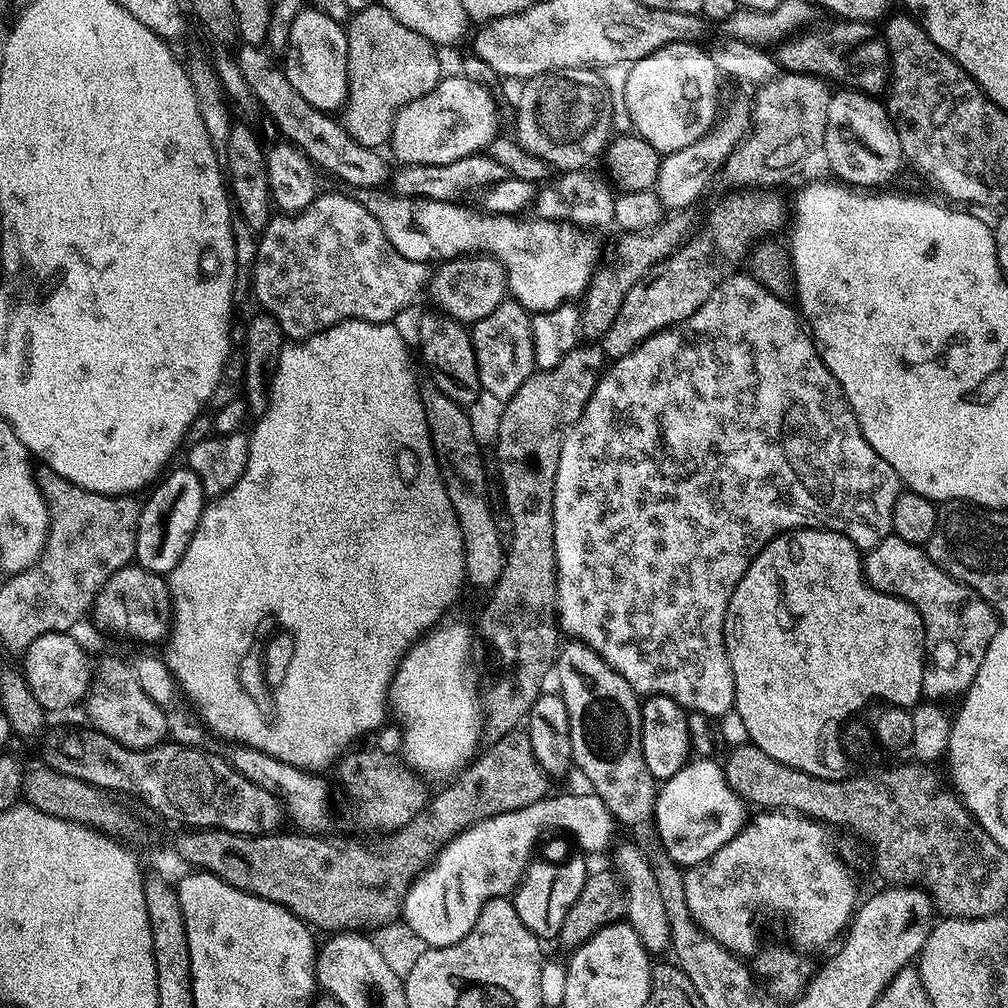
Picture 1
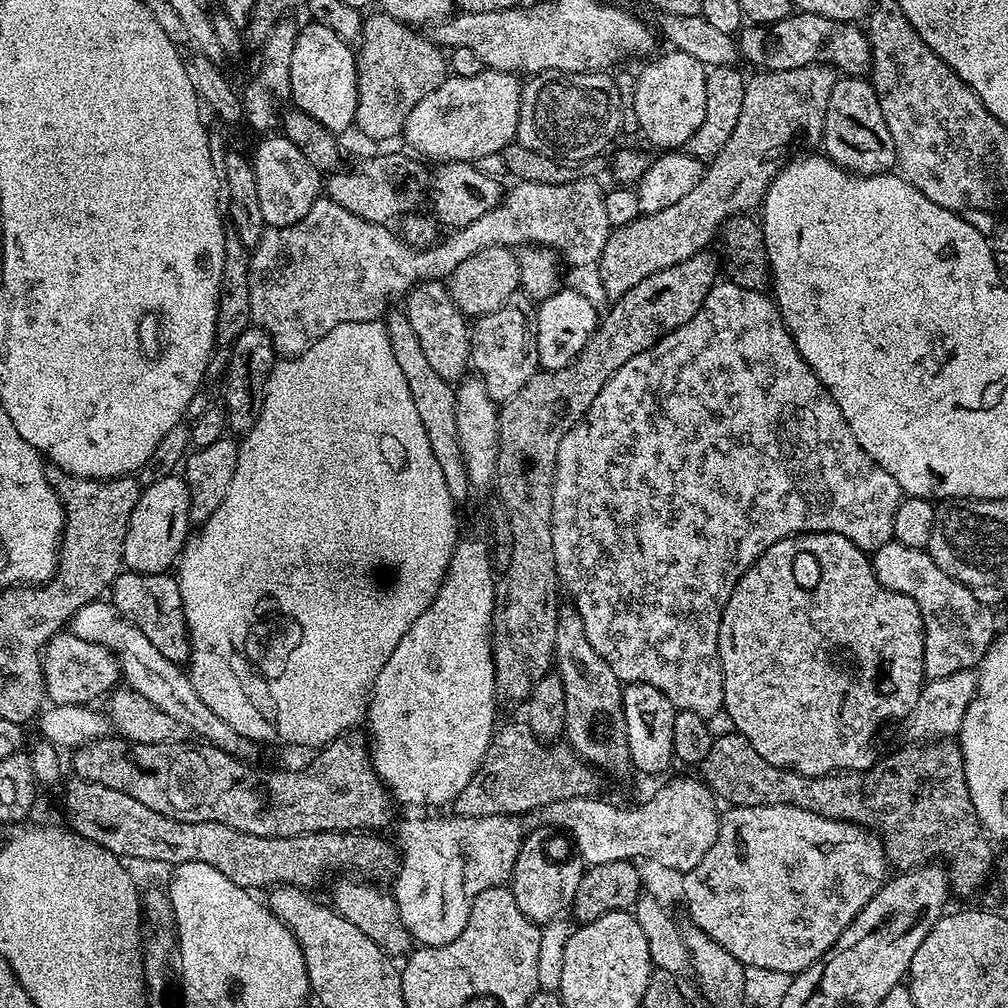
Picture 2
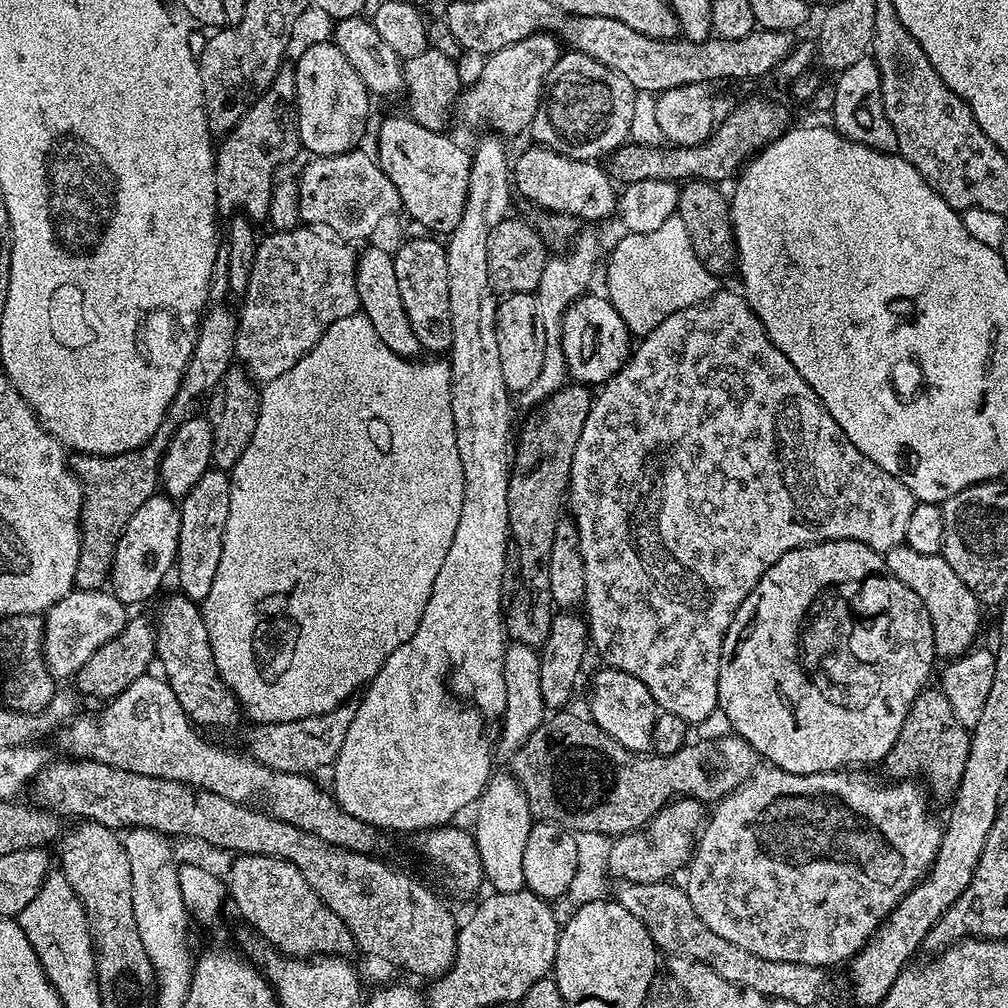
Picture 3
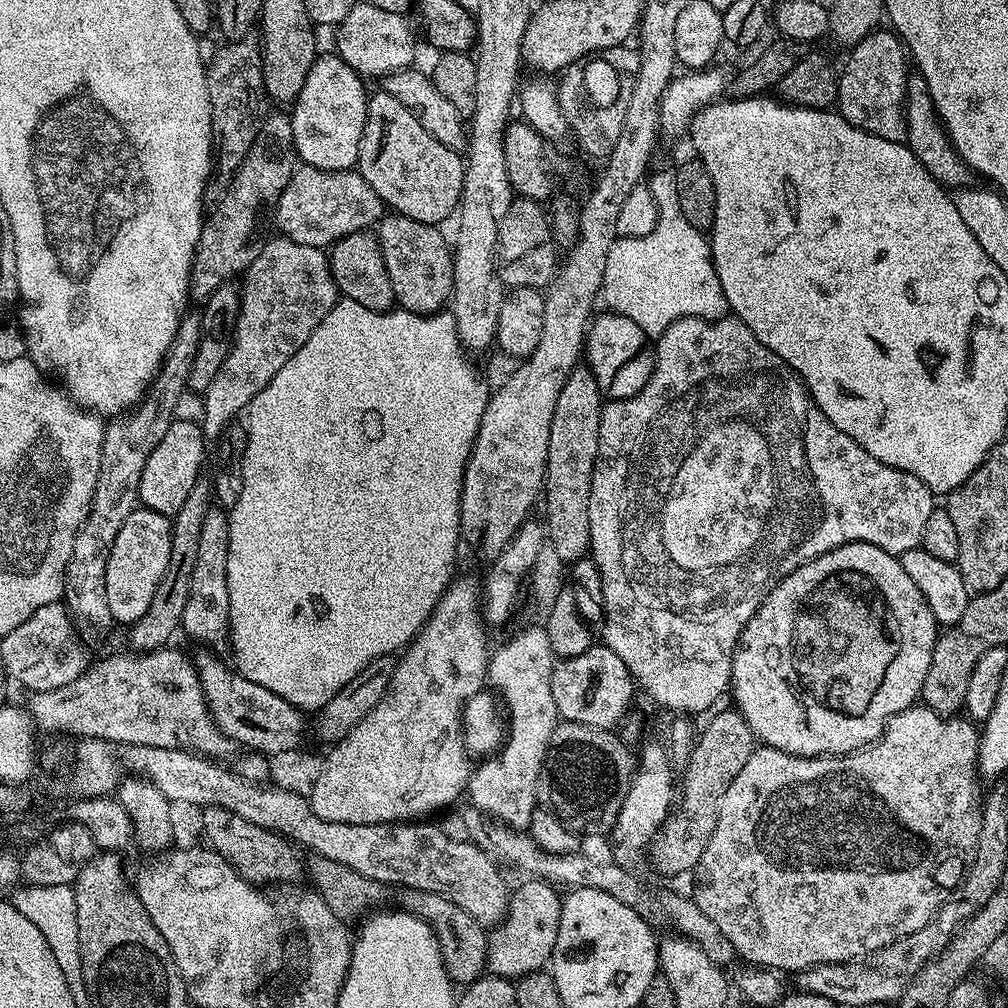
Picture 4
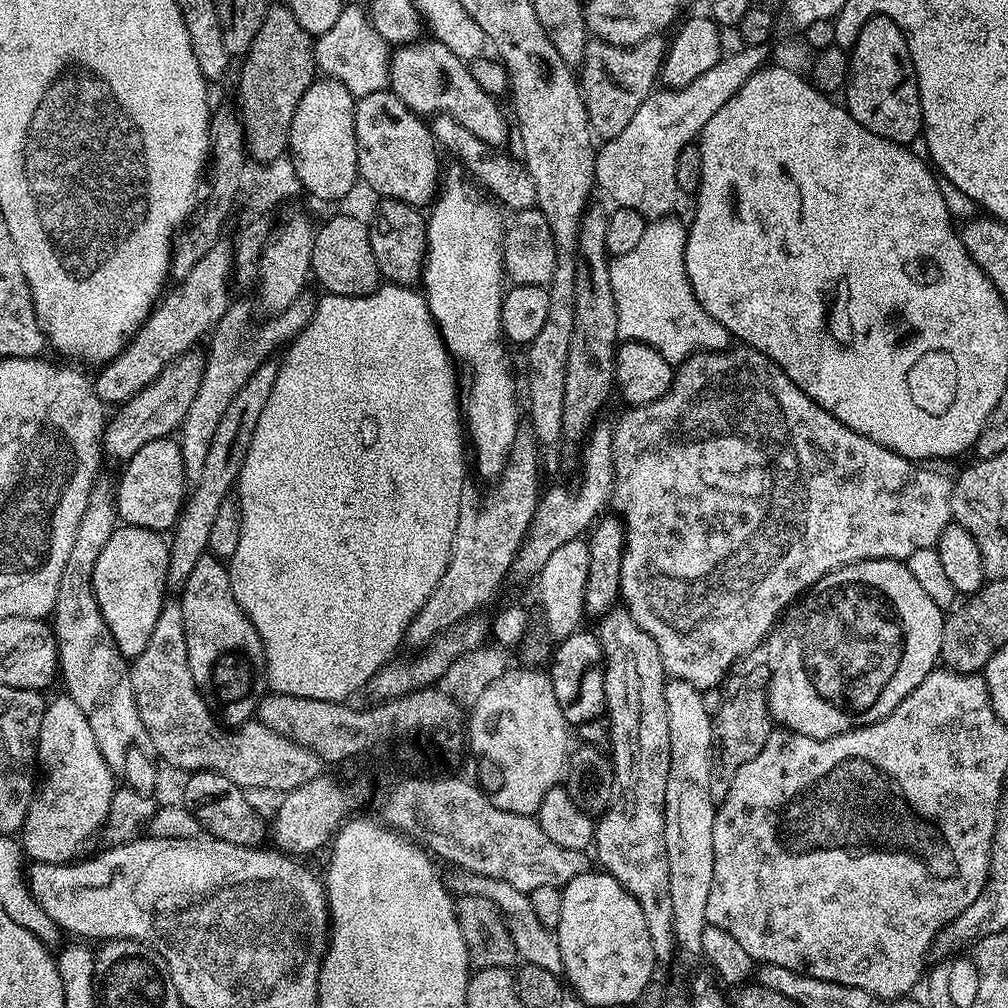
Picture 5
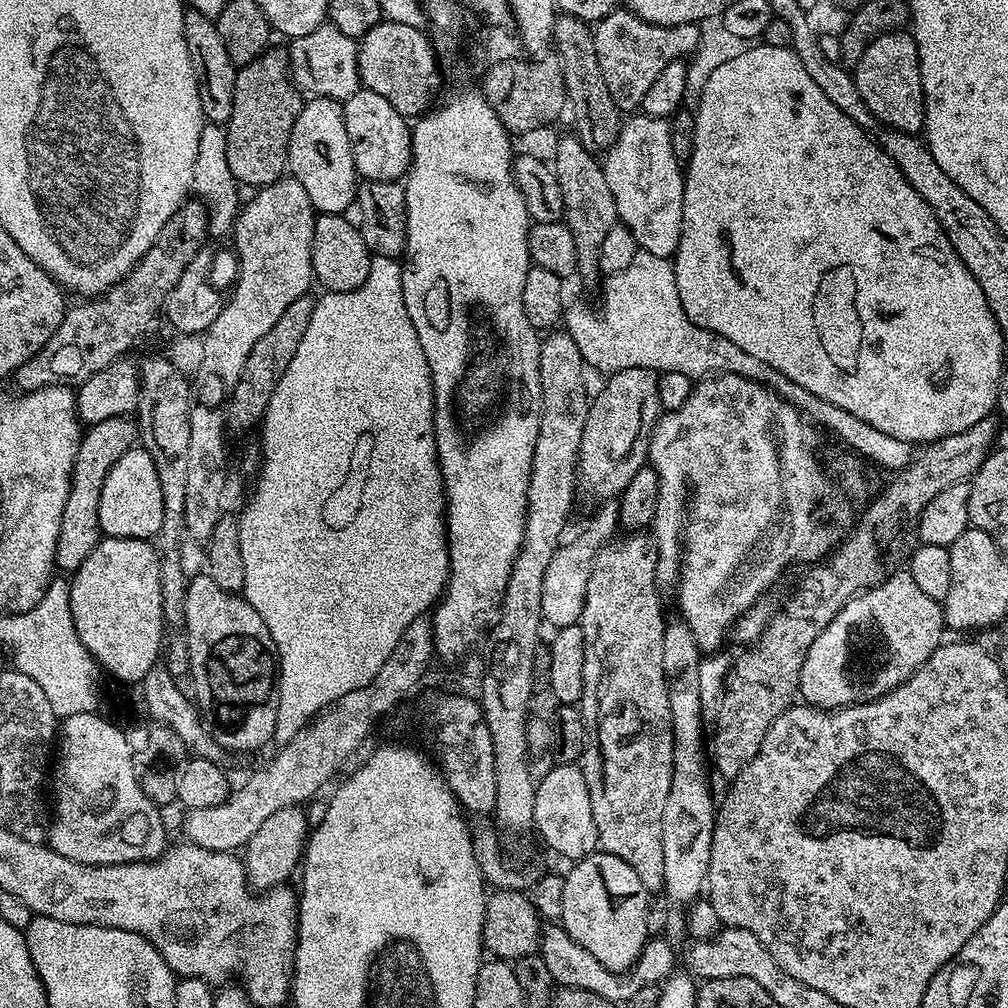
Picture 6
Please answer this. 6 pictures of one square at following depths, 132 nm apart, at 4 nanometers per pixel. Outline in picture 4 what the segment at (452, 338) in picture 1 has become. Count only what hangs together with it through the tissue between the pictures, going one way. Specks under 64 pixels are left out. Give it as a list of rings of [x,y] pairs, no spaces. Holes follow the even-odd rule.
[[[385,214],[380,218],[378,235],[382,258],[386,262],[386,274],[390,274],[390,286],[394,286],[396,304],[405,312],[413,312],[419,316],[432,316],[449,303],[454,282],[452,248],[449,237],[447,240],[440,231],[441,229],[435,224],[418,222],[409,216]]]

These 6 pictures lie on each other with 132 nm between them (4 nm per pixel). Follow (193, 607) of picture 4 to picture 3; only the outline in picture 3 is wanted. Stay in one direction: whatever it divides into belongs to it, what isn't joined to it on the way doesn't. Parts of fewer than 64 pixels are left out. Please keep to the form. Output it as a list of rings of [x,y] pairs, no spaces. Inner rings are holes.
[[[215,466],[209,468],[194,487],[179,501],[180,529],[178,550],[174,565],[174,580],[180,583],[179,591],[186,598],[202,602],[210,594],[218,561],[222,559],[222,538],[226,534],[226,518],[230,518],[230,490],[232,477]]]

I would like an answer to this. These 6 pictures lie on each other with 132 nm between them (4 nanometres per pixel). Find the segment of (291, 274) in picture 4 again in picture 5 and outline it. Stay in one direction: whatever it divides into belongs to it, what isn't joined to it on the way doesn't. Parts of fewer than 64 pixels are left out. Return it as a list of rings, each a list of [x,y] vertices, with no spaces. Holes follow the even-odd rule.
[[[301,294],[282,312],[277,312],[261,328],[252,325],[252,308],[244,300],[233,299],[229,303],[226,314],[217,322],[211,333],[212,345],[206,348],[202,386],[198,386],[198,394],[194,394],[194,402],[190,402],[190,410],[186,410],[186,418],[178,429],[178,443],[182,450],[184,471],[188,474],[199,474],[202,466],[206,466],[206,453],[210,450],[210,438],[214,438],[214,430],[218,430],[218,422],[226,406],[230,406],[230,398],[246,386],[250,374],[258,370],[258,366],[269,359],[275,348],[283,349],[310,322],[316,309],[316,300]]]

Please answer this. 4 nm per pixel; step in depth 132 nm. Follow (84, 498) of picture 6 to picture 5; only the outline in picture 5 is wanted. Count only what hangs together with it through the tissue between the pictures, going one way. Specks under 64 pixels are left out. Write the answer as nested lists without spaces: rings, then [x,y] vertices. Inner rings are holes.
[[[200,350],[182,353],[166,366],[166,370],[162,370],[158,378],[154,378],[154,382],[150,382],[150,386],[119,405],[104,426],[103,455],[127,462],[142,450],[142,446],[146,446],[146,442],[171,437],[186,418],[186,410],[190,410],[190,402],[194,402],[198,386],[202,386],[205,359],[205,353]]]

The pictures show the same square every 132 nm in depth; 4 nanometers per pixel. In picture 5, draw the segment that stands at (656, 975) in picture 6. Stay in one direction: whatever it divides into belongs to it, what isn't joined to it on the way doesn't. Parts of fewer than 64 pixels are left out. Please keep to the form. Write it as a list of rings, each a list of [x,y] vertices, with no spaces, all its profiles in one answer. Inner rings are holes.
[[[463,870],[453,871],[450,888],[453,893],[460,896],[481,896],[490,898],[494,906],[503,914],[504,921],[508,923],[510,934],[514,938],[516,955],[523,963],[542,966],[542,970],[550,970],[557,974],[563,973],[562,950],[558,950],[556,933],[553,929],[548,928],[542,922],[538,922],[538,914],[534,914],[532,897],[522,890],[514,890],[510,882],[502,882],[498,878],[488,878],[482,874],[474,874]]]

